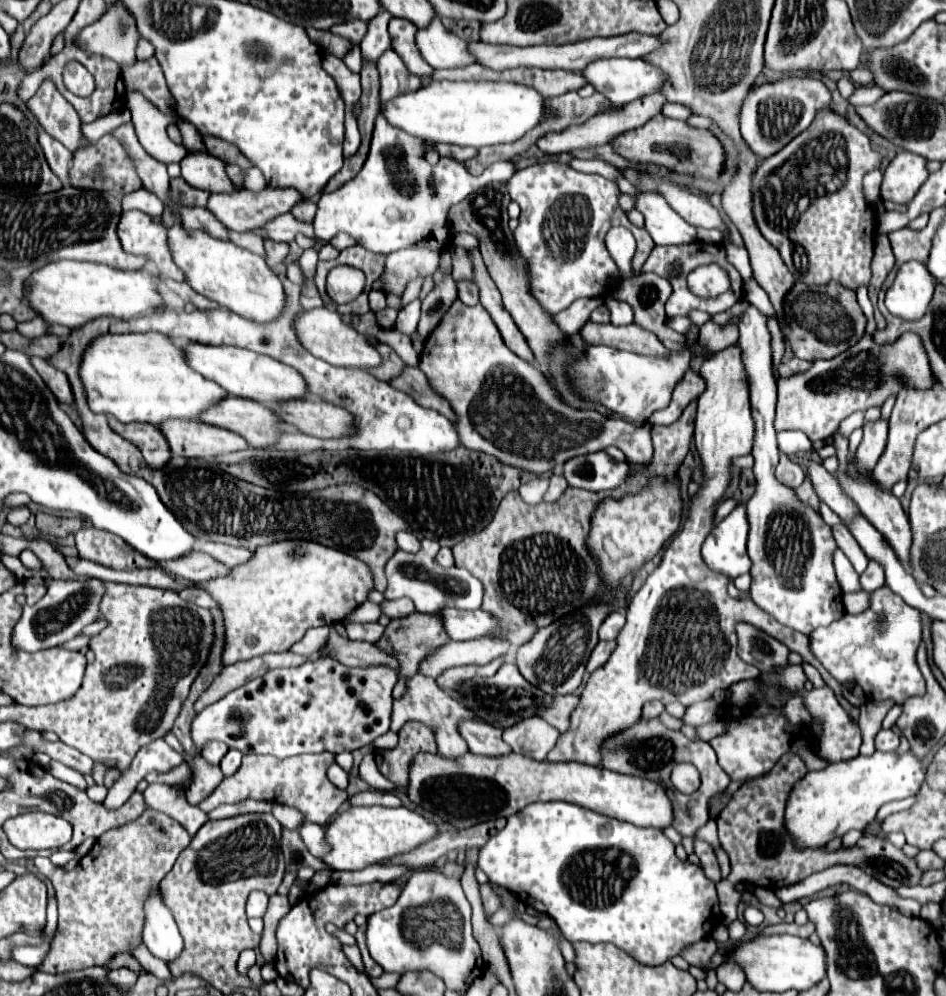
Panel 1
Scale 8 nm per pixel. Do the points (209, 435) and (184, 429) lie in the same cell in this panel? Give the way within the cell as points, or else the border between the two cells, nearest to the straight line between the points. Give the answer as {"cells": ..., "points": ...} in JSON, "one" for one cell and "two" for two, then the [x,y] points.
{"cells":"one","points":[[197,437]]}

